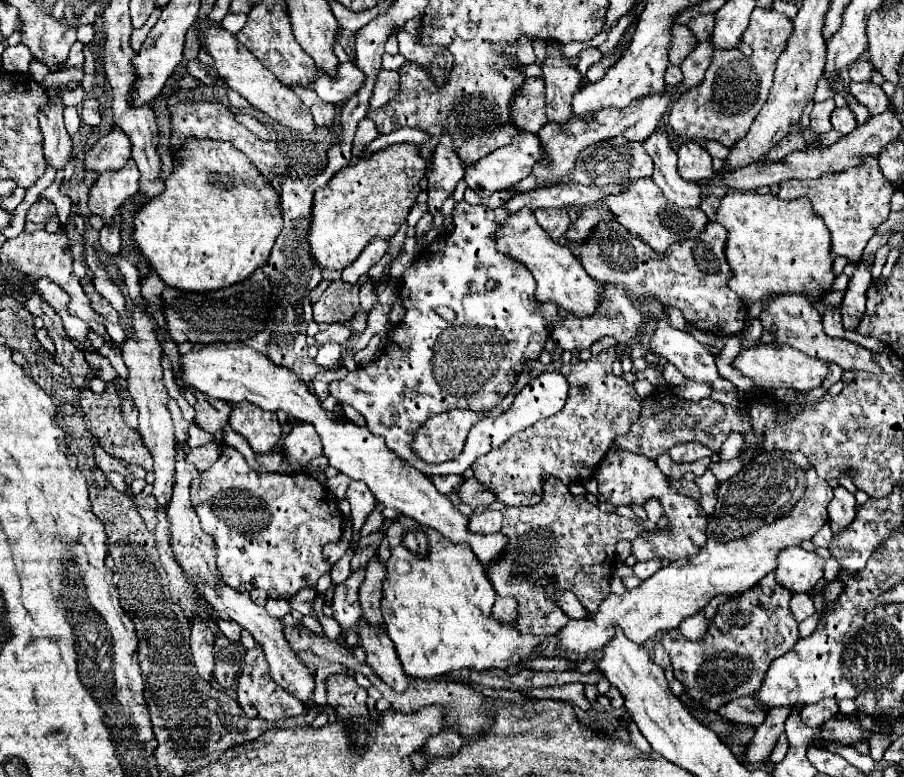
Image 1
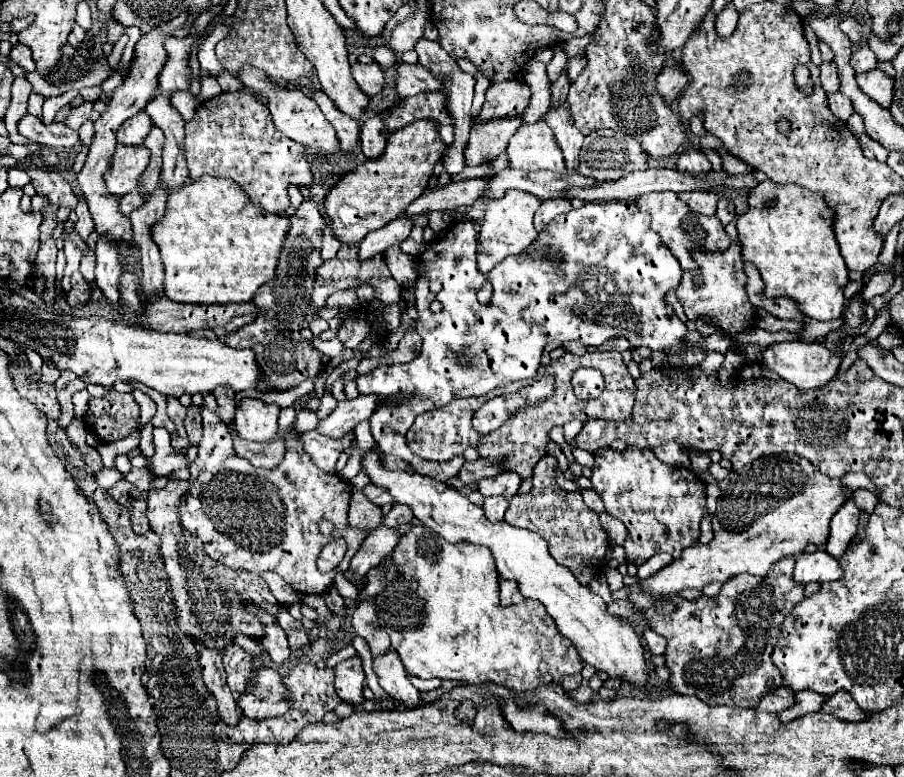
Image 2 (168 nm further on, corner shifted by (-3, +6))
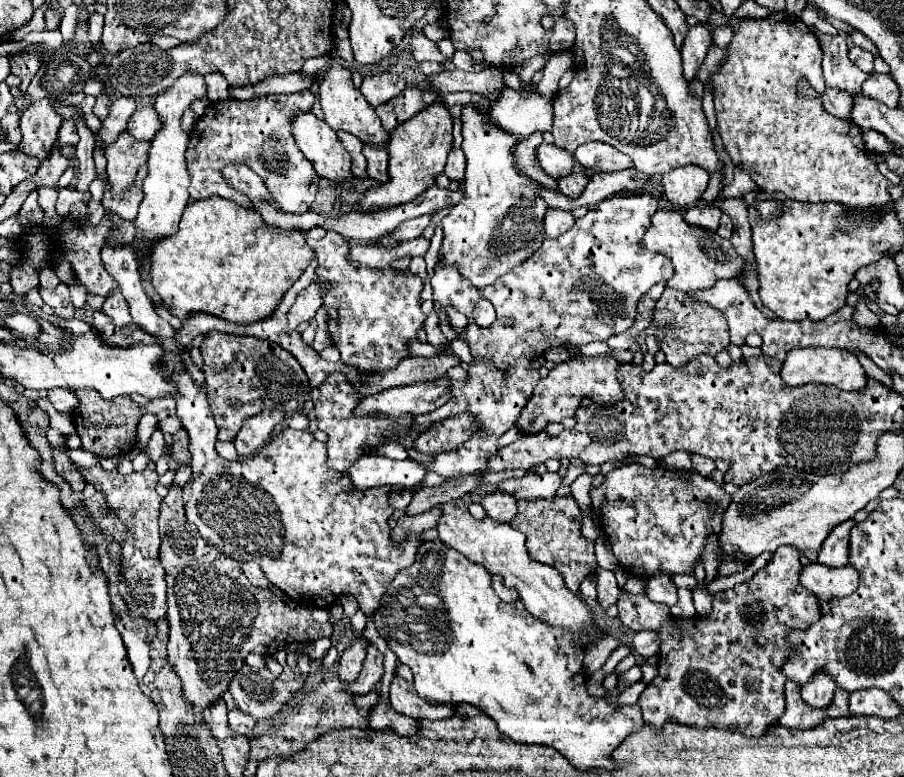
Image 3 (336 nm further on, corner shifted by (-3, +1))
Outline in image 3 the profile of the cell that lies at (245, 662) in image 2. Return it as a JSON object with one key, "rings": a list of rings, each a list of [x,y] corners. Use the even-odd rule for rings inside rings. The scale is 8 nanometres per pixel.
{"rings":[[[243,665],[229,683],[229,693],[237,701],[237,707],[257,721],[273,717],[299,689],[301,679],[281,681],[279,677],[273,677],[269,669],[253,669],[249,665]]]}

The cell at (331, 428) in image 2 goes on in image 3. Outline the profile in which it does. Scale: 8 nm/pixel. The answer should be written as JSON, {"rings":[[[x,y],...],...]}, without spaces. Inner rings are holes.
{"rings":[[[449,379],[445,383],[413,383],[405,387],[393,387],[381,391],[373,397],[363,397],[353,409],[353,415],[387,415],[387,417],[403,417],[403,415],[421,415],[439,409],[449,399]]]}

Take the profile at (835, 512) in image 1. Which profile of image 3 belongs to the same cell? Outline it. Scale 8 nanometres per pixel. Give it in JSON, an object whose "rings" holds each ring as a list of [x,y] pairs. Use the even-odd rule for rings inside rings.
{"rings":[[[849,519],[845,523],[841,523],[839,527],[835,527],[825,543],[821,545],[821,551],[819,551],[819,557],[817,561],[823,563],[823,565],[829,565],[829,567],[845,567],[847,565],[847,557],[849,557],[849,531],[855,527],[855,521]]]}

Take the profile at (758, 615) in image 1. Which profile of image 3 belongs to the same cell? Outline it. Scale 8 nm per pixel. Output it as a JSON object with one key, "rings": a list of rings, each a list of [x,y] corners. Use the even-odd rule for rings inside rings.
{"rings":[[[779,547],[771,561],[759,569],[749,581],[735,585],[733,589],[719,591],[713,595],[713,607],[709,615],[695,615],[689,619],[679,619],[671,613],[663,603],[653,603],[647,595],[633,595],[621,591],[617,607],[619,619],[631,627],[633,631],[653,631],[659,635],[661,653],[659,653],[659,675],[647,685],[647,689],[639,697],[639,707],[643,711],[645,723],[665,723],[667,719],[693,725],[693,727],[729,727],[741,731],[745,735],[761,735],[765,727],[777,723],[781,713],[785,711],[785,679],[777,667],[781,667],[781,659],[785,659],[785,631],[787,627],[809,627],[817,619],[821,619],[821,609],[817,597],[801,587],[797,579],[797,571],[801,571],[799,551],[793,547]]]}

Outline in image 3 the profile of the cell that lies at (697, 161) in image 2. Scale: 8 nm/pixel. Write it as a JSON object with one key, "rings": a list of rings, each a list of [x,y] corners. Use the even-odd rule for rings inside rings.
{"rings":[[[697,165],[677,167],[663,175],[665,197],[679,207],[689,207],[695,201],[699,201],[703,191],[707,189],[707,183],[709,183],[707,171]]]}

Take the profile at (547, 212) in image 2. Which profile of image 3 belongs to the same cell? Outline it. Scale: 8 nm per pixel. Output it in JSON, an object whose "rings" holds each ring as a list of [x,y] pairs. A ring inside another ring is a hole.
{"rings":[[[547,209],[545,219],[543,219],[543,229],[547,237],[557,237],[561,233],[565,233],[569,227],[573,227],[575,219],[569,211],[561,211],[561,209]]]}

